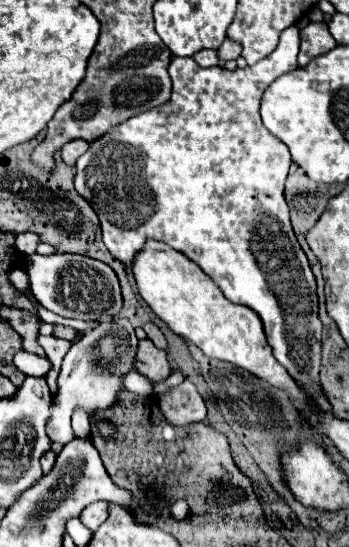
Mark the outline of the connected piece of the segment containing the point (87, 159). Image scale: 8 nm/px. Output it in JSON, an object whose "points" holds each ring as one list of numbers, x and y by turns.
{"points":[[289,26,281,34,279,46,245,70,237,68,229,72,221,66,201,68,191,58,173,58,169,64,169,76,173,80,169,102,125,120,99,140,91,142,89,150,75,164,75,190,95,208,101,220,103,242,107,250,121,260,123,268,133,262,135,254,149,238,165,242,189,256,207,276,211,276,225,298,257,312,263,322,267,344,277,362,297,380,311,406,321,412,331,412,331,404,319,384,323,324,317,314,319,298,315,276,293,234,289,206,283,198,291,154,289,148,259,120,259,102,265,88,279,76,299,68,297,54,299,28]]}

